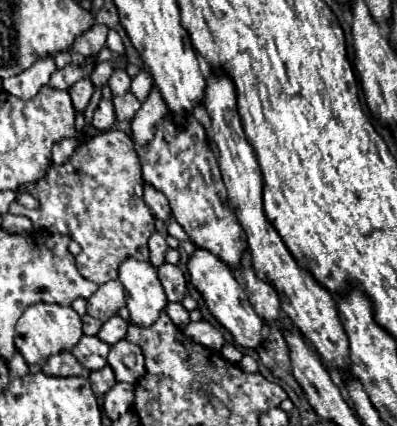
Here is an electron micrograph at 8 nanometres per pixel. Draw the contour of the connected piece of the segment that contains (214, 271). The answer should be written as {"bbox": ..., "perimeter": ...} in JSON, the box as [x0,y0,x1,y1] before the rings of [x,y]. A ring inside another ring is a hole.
{"bbox":[188,247,264,349],"perimeter":[[[196,247],[194,253],[188,259],[188,273],[190,273],[190,281],[192,285],[200,291],[200,295],[204,297],[210,313],[216,317],[216,321],[220,325],[224,325],[232,335],[234,341],[242,347],[254,349],[258,345],[262,345],[262,337],[260,337],[260,329],[264,325],[262,317],[256,315],[256,311],[252,309],[252,305],[248,303],[248,297],[244,293],[244,289],[240,287],[240,283],[236,281],[236,277],[232,275],[232,269],[222,263],[216,255],[212,255],[210,251]]]}

